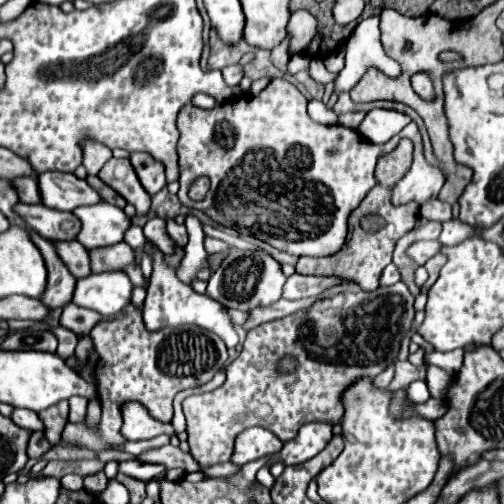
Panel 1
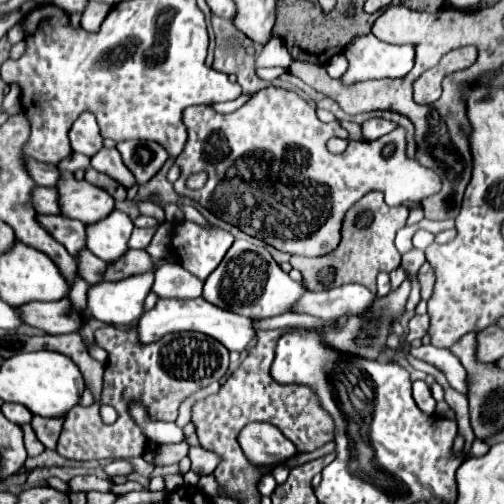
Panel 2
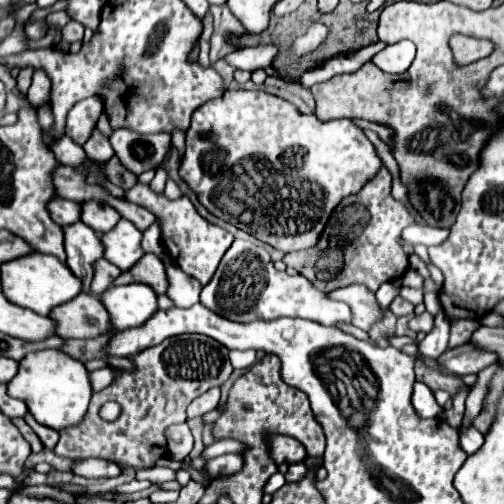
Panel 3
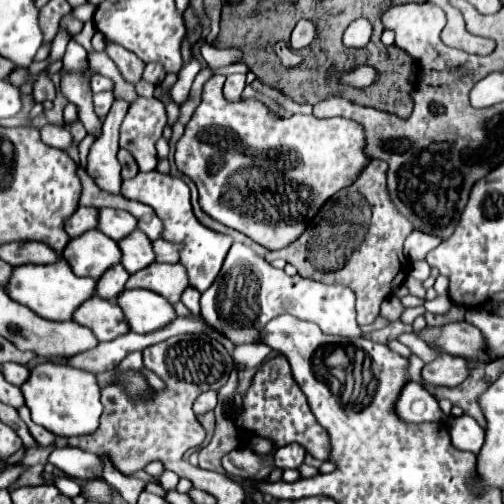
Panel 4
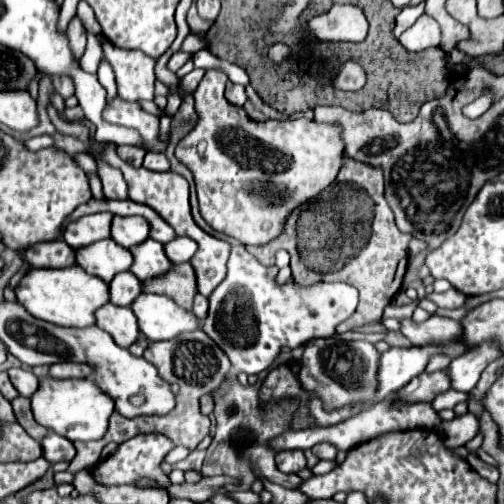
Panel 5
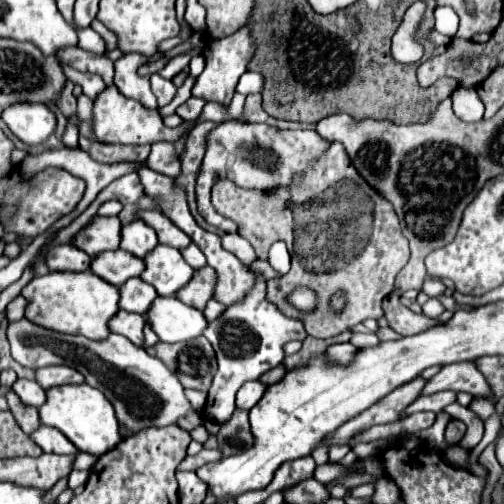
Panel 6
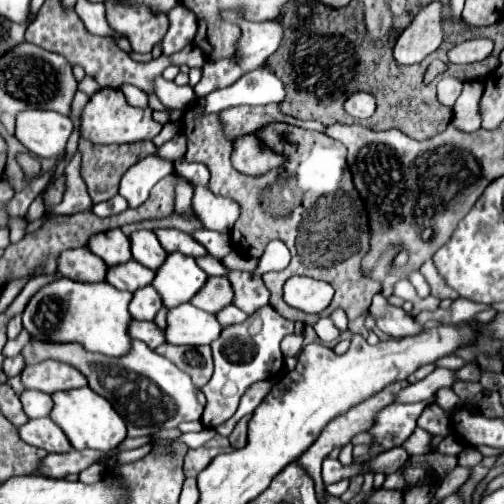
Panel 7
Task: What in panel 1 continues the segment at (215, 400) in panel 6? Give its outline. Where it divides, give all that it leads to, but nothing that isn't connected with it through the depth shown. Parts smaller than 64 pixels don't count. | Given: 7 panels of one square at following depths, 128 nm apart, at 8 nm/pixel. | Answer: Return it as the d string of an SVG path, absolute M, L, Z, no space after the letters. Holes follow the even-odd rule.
M234 250L224 258L220 268L212 272L206 294L212 296L216 302L220 302L224 308L250 312L252 308L268 306L280 300L284 284L286 276L280 270L280 264L270 254L262 250Z

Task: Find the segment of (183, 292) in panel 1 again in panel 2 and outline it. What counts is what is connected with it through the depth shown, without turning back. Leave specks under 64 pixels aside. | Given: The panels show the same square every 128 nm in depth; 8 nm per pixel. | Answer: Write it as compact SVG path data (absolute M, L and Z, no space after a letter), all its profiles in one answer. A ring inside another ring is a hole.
M160 298L152 310L148 310L140 316L136 330L138 330L138 340L142 344L152 344L170 332L190 332L190 330L202 332L202 334L212 336L214 340L222 342L230 352L248 350L256 342L256 334L258 334L258 330L254 328L250 318L216 308L214 304L206 302L204 298L196 298L196 300L164 300L164 298Z

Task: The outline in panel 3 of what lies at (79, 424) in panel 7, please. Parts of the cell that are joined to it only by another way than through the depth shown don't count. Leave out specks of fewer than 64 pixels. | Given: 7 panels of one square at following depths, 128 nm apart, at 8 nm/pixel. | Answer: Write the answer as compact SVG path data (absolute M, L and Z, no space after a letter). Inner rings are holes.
M42 350L28 354L20 362L16 380L8 382L8 394L18 400L24 400L28 412L36 418L36 422L60 432L84 420L92 398L90 374L80 360L74 360L68 354L60 350Z

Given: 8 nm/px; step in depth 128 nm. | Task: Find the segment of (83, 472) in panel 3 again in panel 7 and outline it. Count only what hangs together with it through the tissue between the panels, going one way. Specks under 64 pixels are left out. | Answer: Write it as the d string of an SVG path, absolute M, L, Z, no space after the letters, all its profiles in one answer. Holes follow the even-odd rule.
M50 418L28 420L26 424L22 424L18 428L18 434L24 442L28 442L36 448L44 448L46 452L68 452L68 450L72 450L72 444L66 438L66 434L62 432L62 428L58 428L58 424Z

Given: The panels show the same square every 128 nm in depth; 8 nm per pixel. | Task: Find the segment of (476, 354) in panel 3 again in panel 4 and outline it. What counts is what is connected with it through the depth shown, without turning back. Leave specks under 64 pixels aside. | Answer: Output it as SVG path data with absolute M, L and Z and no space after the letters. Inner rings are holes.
M442 354L438 360L434 360L432 364L426 364L426 366L422 368L422 380L424 380L424 384L428 384L428 386L454 388L454 386L458 386L466 376L468 376L466 358L450 356L450 354Z

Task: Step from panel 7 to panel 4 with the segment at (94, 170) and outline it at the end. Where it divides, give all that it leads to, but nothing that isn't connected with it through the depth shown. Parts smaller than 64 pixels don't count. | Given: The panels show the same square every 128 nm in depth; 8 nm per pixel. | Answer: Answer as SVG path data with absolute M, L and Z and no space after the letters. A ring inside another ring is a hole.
M120 148L118 160L122 164L122 178L132 178L132 176L138 174L138 164L136 164L132 152L128 152L126 148Z

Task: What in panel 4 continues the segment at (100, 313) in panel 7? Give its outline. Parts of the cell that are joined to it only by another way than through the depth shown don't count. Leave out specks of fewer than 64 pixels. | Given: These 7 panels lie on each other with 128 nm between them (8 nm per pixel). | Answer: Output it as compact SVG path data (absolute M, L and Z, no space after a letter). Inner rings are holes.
M68 262L48 264L48 266L16 266L8 284L8 296L24 306L28 306L32 312L40 314L46 320L54 322L68 322L72 320L76 308L96 296L96 280L92 278L80 278L76 276Z

